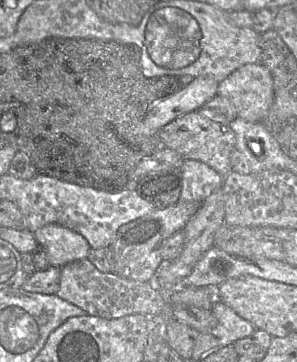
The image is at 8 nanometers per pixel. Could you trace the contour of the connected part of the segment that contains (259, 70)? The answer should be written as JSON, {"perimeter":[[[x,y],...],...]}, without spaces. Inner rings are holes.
{"perimeter":[[[262,63],[243,65],[219,83],[217,95],[230,100],[238,117],[261,122],[274,98],[272,74]]]}

